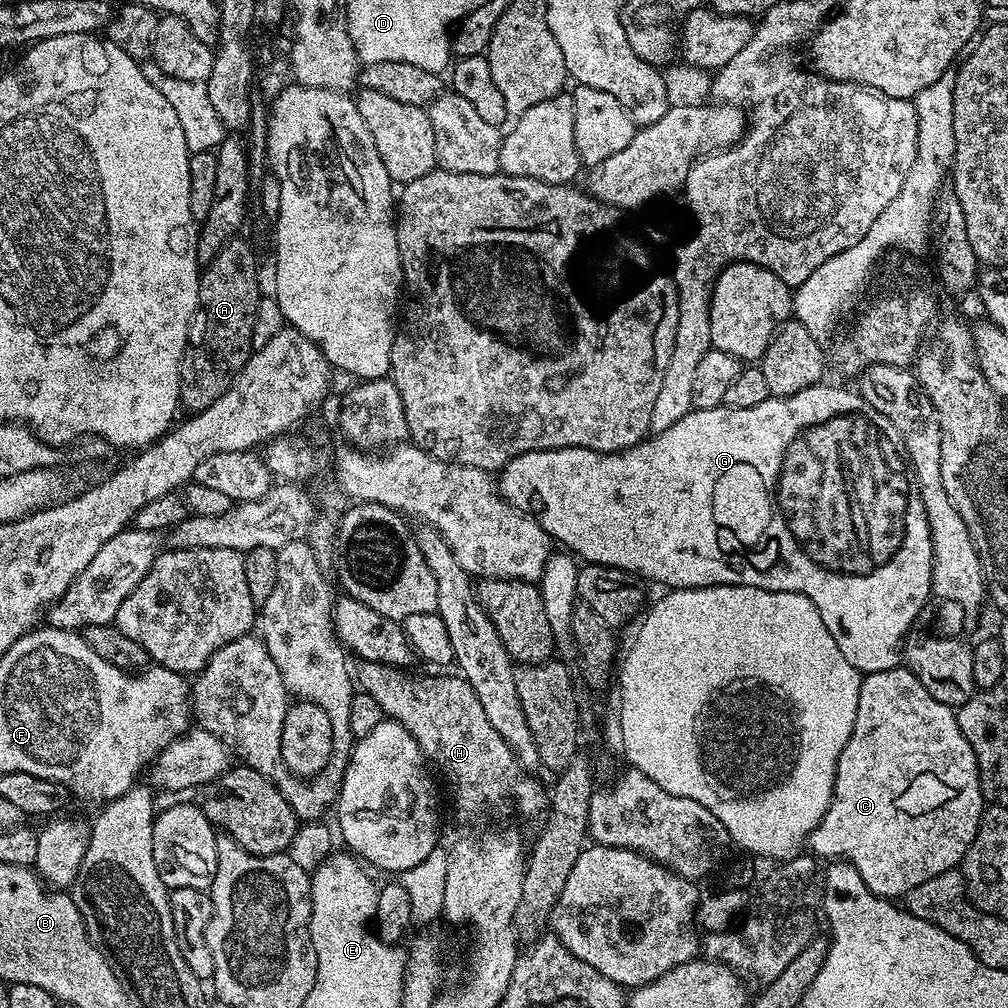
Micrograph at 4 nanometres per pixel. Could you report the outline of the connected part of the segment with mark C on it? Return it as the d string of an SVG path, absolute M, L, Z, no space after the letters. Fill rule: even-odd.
M894 666L890 670L869 672L860 681L858 714L854 718L854 730L850 734L850 742L846 742L838 758L832 801L822 822L818 822L816 829L808 835L806 844L811 855L817 858L823 858L828 862L844 861L856 867L858 874L862 874L862 882L866 882L866 886L875 896L903 898L910 890L914 890L914 886L922 886L922 882L930 882L930 878L938 878L938 874L953 871L959 865L970 842L974 842L974 834L978 830L980 816L984 813L985 807L984 791L980 788L978 762L974 758L974 750L970 742L966 742L958 726L955 711L950 706L938 702L938 698L934 698L934 694L930 694L930 690L926 690L926 686L922 686L920 679L906 666Z

